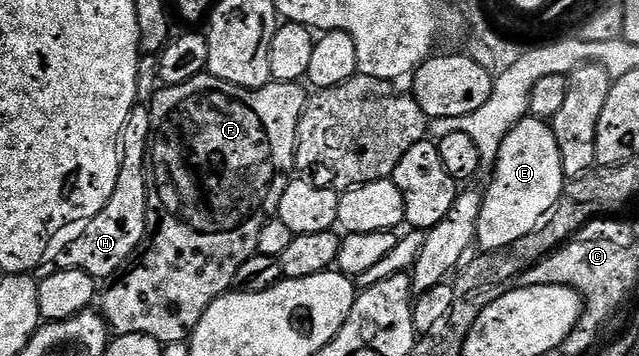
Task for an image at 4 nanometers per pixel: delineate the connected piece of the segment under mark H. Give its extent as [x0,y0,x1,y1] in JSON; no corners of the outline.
[42,114,149,278]

